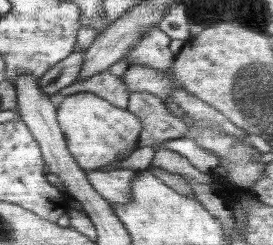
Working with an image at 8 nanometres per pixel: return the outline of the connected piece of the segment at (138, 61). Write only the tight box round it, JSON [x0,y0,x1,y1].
[125,27,176,72]

